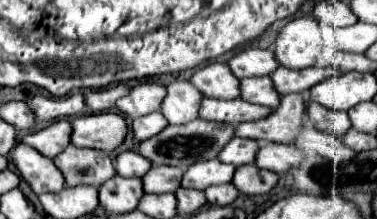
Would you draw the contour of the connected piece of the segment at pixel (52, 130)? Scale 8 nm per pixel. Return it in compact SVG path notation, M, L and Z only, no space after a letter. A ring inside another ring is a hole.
M54 120L46 128L22 136L20 142L32 146L46 158L54 158L70 144L70 132L72 132L72 126L68 120Z

